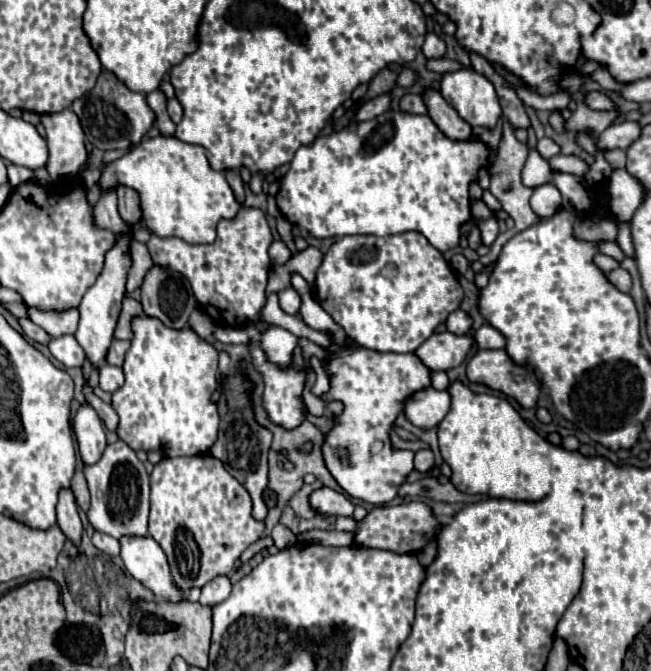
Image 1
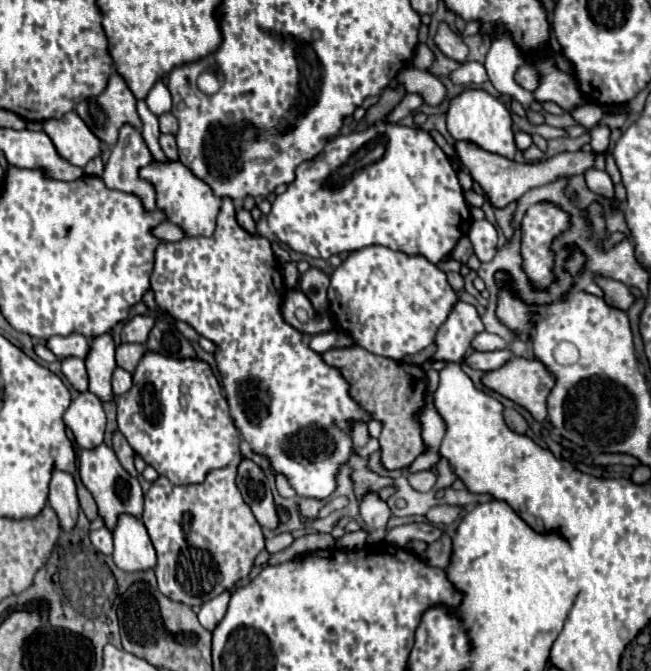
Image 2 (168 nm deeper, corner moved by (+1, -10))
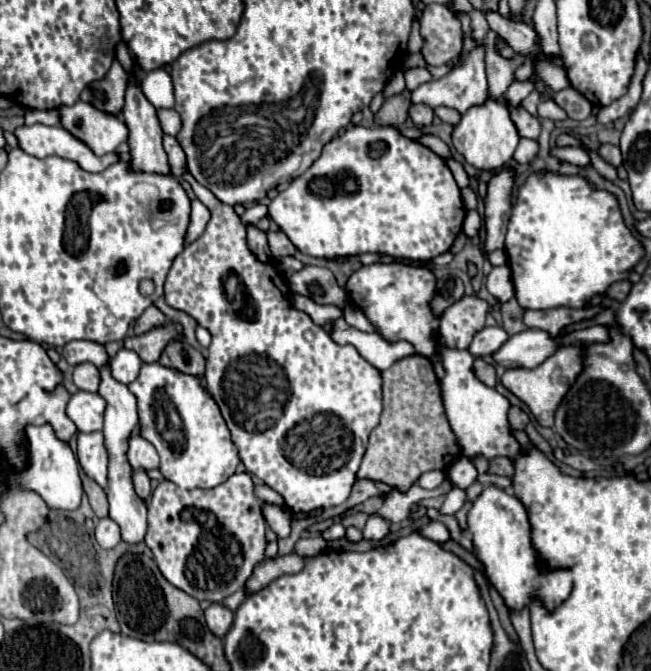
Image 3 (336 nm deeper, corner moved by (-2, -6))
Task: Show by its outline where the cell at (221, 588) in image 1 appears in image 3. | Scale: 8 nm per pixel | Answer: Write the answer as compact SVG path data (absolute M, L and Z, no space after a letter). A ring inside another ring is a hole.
M211 604L211 606L205 610L205 620L207 620L209 630L211 630L215 636L223 638L223 636L229 632L231 624L233 624L233 612L231 612L229 608L225 608L223 604Z

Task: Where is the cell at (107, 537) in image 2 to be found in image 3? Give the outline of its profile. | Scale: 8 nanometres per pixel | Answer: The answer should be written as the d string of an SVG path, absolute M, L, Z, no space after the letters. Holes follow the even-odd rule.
M101 518L95 530L95 538L101 548L113 548L121 542L121 530L119 524L113 522L111 518Z

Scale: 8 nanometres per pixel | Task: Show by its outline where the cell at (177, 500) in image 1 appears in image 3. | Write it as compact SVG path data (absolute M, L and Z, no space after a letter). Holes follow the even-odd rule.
M247 472L231 476L227 484L221 484L213 490L193 490L181 492L175 484L163 480L157 490L153 492L147 510L149 510L149 528L145 536L145 544L151 548L153 558L163 572L163 576L177 586L179 590L187 592L197 600L211 600L223 602L227 596L237 592L245 586L247 578L251 576L255 564L259 564L265 556L265 518L263 518L263 504L253 492L253 482Z

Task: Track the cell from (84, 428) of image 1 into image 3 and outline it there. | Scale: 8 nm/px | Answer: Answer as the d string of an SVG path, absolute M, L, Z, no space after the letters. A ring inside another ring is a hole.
M77 390L67 404L67 416L75 422L79 432L95 432L103 428L105 406L99 394Z

